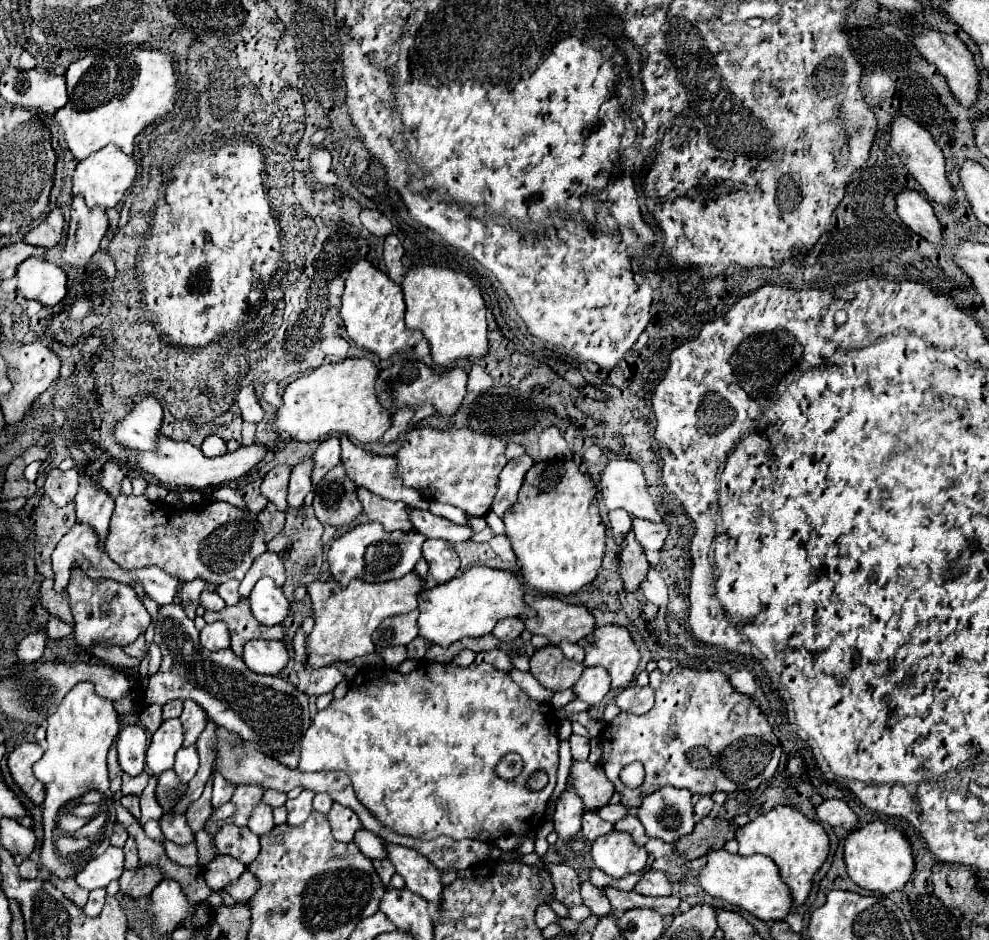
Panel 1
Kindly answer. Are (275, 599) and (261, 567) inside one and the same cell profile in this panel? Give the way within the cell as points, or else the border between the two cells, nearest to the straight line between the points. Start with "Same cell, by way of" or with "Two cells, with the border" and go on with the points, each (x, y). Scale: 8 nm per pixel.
Two cells, with the border (248, 598), (255, 584), (264, 577), (272, 578), (277, 586), (282, 587)

